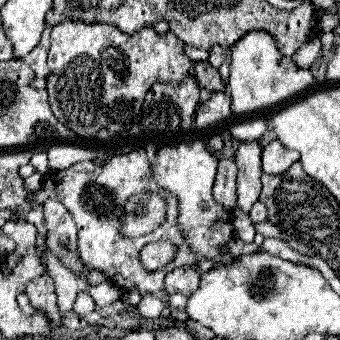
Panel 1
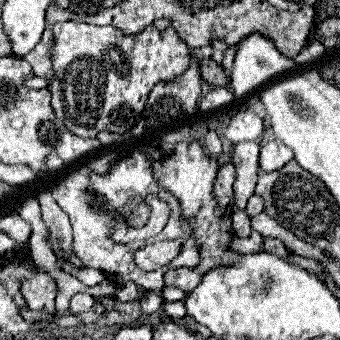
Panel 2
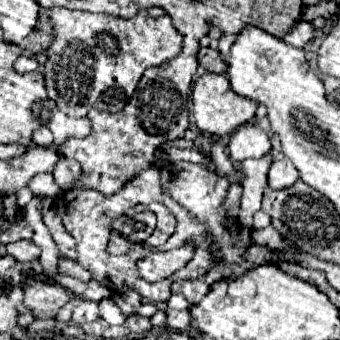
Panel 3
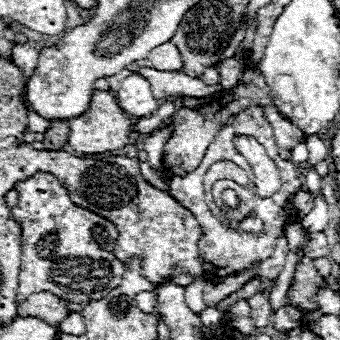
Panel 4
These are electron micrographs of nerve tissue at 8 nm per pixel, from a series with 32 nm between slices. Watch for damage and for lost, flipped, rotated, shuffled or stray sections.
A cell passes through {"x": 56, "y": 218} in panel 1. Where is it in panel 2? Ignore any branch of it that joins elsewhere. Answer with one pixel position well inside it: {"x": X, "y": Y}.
{"x": 59, "y": 227}

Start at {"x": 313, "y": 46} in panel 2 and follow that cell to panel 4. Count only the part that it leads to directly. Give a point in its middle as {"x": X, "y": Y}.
{"x": 26, "y": 55}

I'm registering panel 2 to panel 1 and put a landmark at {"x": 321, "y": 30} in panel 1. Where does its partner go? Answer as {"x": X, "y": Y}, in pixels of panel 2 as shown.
{"x": 325, "y": 34}

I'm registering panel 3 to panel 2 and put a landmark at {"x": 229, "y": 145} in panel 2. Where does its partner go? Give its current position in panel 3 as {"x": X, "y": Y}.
{"x": 236, "y": 162}

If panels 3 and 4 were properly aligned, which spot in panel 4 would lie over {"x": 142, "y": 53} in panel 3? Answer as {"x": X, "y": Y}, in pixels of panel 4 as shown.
{"x": 56, "y": 207}

